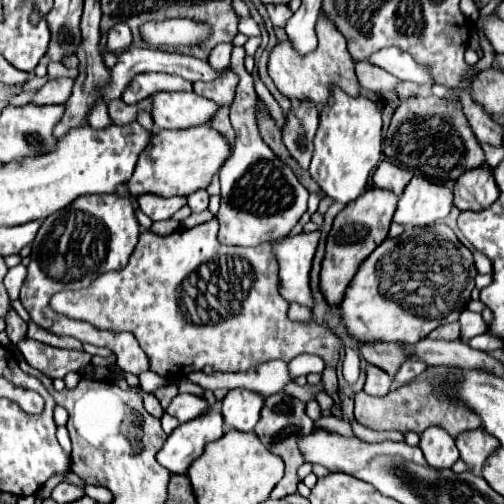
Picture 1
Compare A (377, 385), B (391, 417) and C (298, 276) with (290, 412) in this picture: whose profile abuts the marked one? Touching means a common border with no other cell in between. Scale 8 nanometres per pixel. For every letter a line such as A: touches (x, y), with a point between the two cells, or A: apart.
A: apart
B: apart
C: apart

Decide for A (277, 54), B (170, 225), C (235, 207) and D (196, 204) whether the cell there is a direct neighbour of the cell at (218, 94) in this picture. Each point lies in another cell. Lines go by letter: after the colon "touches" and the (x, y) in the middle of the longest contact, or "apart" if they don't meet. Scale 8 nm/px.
A: apart
B: apart
C: touches (236, 85)
D: apart

